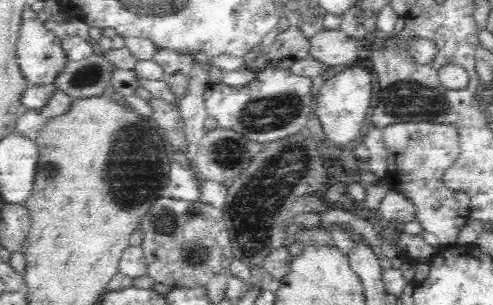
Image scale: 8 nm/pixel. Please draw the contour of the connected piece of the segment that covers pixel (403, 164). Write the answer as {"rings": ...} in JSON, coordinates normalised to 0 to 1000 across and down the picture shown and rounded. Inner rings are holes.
{"rings":[[[876,393],[807,397],[773,423],[775,459],[787,495],[781,593],[793,623],[819,639],[840,672],[842,718],[858,754],[888,777],[897,807],[923,800],[929,761],[949,728],[957,646],[903,607],[901,570],[933,505],[933,420]]]}

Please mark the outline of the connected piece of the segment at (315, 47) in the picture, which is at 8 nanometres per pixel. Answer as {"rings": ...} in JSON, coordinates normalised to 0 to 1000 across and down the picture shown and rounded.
{"rings":[[[690,95],[653,98],[627,131],[627,177],[661,216],[706,220],[722,207],[732,144]]]}

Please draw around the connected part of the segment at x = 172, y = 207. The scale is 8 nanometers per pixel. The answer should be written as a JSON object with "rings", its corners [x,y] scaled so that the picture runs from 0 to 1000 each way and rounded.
{"rings":[[[325,643],[312,659],[312,669],[306,669],[300,695],[288,711],[280,754],[290,761],[286,810],[298,869],[298,898],[318,931],[331,931],[349,948],[418,941],[432,902],[452,882],[465,889],[467,859],[475,846],[469,816],[469,780],[452,718],[452,692],[408,656],[377,662],[375,656],[353,656],[351,646]]]}

